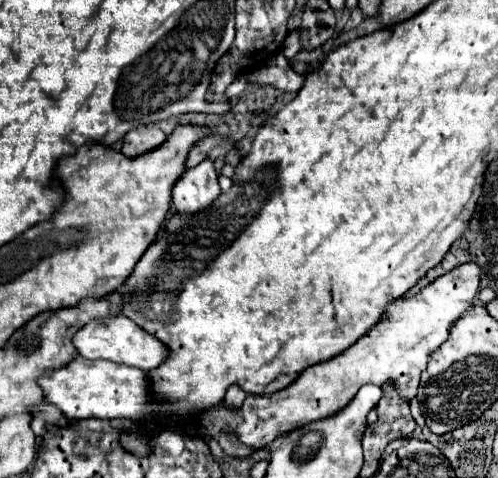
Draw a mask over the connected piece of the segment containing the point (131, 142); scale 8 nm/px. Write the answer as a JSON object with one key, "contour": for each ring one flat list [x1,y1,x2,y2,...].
{"contour":[[156,125,138,127,138,129,132,129,132,131,124,137,122,153,124,153,126,157,138,157,138,155,144,155,144,153,160,147,164,141,166,141,166,135,164,135,162,129,158,129]]}

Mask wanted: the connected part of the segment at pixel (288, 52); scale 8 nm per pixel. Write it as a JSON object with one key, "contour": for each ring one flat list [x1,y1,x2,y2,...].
{"contour":[[290,31,290,35,284,39,282,43,282,55,286,59,292,59,296,53,300,51,300,37,298,37,298,31]]}

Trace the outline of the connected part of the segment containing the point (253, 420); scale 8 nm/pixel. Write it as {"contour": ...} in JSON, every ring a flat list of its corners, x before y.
{"contour":[[464,263,464,265,456,267,456,269,452,269,450,273,438,277,436,281,428,283,416,295,392,299,388,303,384,315,380,317,380,321,366,335,362,335,352,347,348,347,344,353,340,353,340,355,336,355,336,357,332,357,328,361,322,361,322,363,316,363,316,365,308,367,292,385,288,385,282,391,276,391,276,393,270,393,270,395,254,395,254,397,248,395,244,405,242,405,242,409,238,409,238,411,228,409,224,403,214,407,214,409,210,409,206,415,200,417,198,433,216,437,222,431,232,431,232,433,236,433,240,437,242,443,246,443,246,445,250,445,254,449,260,449,260,447,268,447,276,437,286,435,286,433,294,431,296,427,308,425,312,421,324,419,324,417,334,415,336,411,344,409,354,399,358,389,362,385,366,385,366,383,382,385,382,383,390,381,390,383,394,383,394,387,396,387,400,397,404,397,408,401,414,399,416,393,418,393,420,373,424,371,424,367,428,363,428,355,436,347,440,347,440,343,444,343,444,339,448,339,450,325,468,307,472,307,472,301,474,301,478,291,480,291,480,267,476,263]]}

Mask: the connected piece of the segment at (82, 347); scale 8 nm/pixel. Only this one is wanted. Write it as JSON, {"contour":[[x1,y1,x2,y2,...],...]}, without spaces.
{"contour":[[124,315,92,319,82,329,78,329,78,333,72,337,72,343,76,351,86,359,106,359,106,361,122,363,142,371,150,371,158,367,168,357,168,349,156,337,142,331,134,321,130,321]]}

